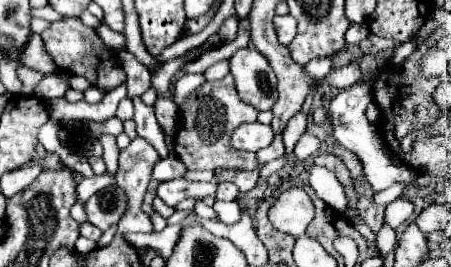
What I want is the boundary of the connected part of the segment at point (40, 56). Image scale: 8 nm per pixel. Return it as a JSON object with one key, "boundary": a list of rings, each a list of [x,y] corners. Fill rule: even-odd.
{"boundary":[[[32,34],[32,42],[28,42],[30,48],[24,48],[24,52],[20,52],[20,56],[24,58],[24,64],[28,64],[30,68],[42,72],[44,76],[50,76],[54,72],[58,72],[58,66],[54,64],[52,58],[48,58],[42,38],[38,34]]]}

